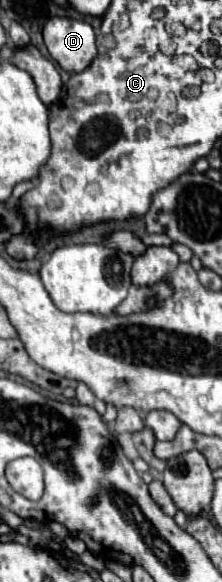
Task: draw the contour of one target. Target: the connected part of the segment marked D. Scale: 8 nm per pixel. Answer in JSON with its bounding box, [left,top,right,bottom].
[42,16,96,72]

